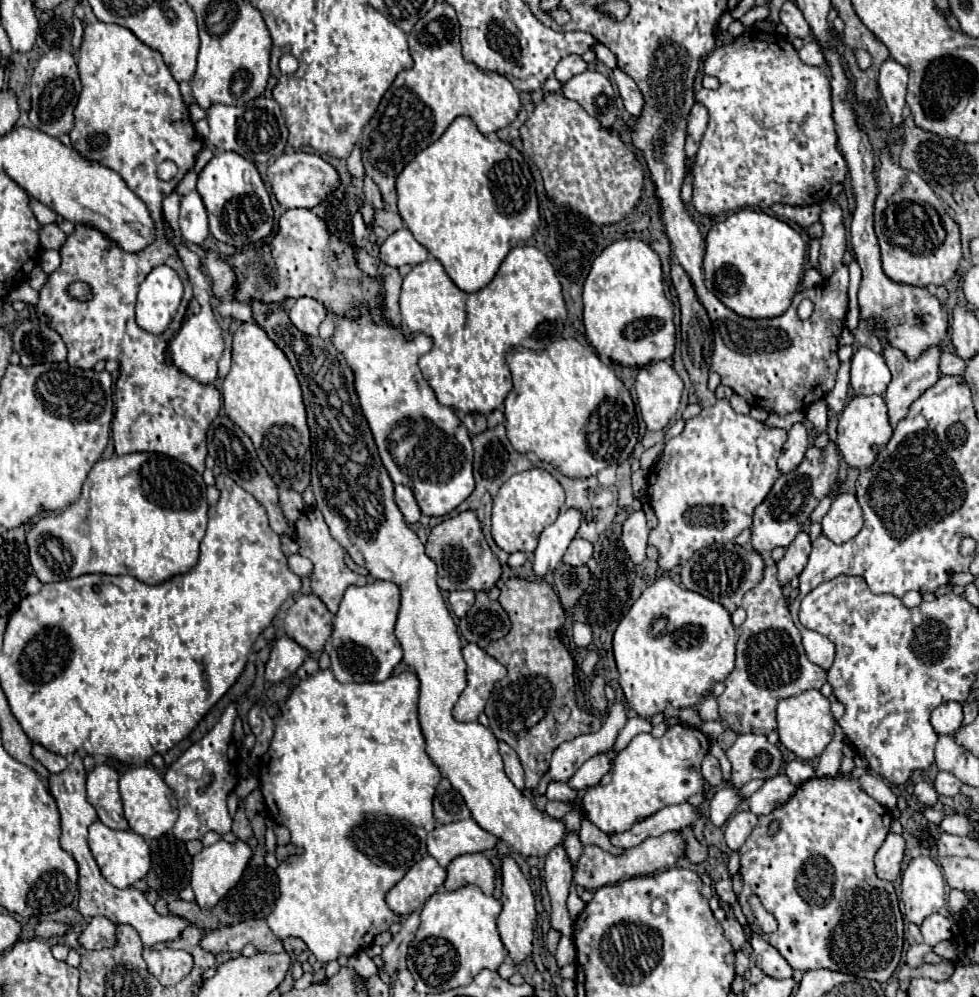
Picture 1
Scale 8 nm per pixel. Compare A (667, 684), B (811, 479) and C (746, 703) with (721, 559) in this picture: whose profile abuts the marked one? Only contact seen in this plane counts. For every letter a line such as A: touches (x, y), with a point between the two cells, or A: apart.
A: touches (704, 596)
B: touches (755, 550)
C: touches (753, 586)

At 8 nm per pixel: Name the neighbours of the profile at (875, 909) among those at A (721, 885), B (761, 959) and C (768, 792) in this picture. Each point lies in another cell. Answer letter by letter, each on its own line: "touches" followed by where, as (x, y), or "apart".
A: touches (741, 910)
B: touches (774, 948)
C: touches (780, 805)

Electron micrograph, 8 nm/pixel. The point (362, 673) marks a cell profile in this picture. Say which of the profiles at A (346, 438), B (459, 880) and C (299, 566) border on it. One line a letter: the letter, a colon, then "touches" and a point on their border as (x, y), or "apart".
A: touches (398, 611)
B: apart
C: apart

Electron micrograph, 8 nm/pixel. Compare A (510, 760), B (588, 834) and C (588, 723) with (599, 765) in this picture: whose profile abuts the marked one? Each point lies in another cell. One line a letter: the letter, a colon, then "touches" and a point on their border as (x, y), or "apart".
A: apart
B: apart
C: apart

